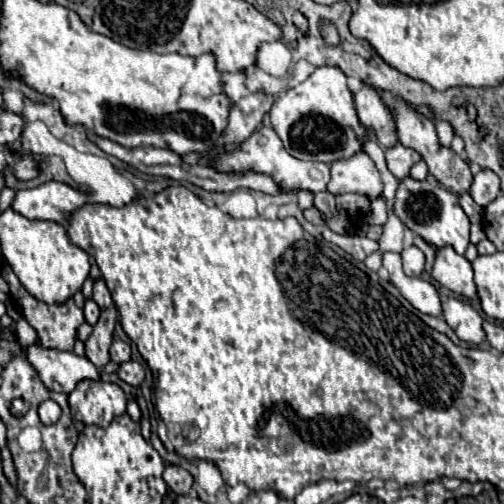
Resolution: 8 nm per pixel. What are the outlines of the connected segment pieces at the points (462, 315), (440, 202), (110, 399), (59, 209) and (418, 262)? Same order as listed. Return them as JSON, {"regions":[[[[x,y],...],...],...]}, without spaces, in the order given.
{"regions":[[[[445,297],[441,305],[447,325],[457,333],[461,341],[477,345],[485,339],[483,317],[475,311],[475,307],[469,301],[457,297]]],[[[411,177],[403,179],[397,189],[395,213],[399,215],[399,219],[407,229],[423,237],[433,247],[451,245],[459,255],[465,253],[469,245],[469,217],[461,209],[457,195],[451,191],[445,191],[445,187],[431,185],[429,181],[415,181]]],[[[83,379],[67,395],[71,415],[85,425],[107,427],[115,417],[125,413],[127,397],[123,389],[115,383]]],[[[47,181],[41,187],[17,191],[17,197],[11,203],[11,207],[29,219],[47,219],[55,223],[65,223],[69,215],[77,207],[83,207],[87,201],[89,195],[71,185]]],[[[407,247],[407,249],[403,249],[401,257],[403,257],[403,271],[405,271],[405,275],[419,277],[423,273],[423,269],[425,269],[425,255],[423,255],[421,249]]]]}

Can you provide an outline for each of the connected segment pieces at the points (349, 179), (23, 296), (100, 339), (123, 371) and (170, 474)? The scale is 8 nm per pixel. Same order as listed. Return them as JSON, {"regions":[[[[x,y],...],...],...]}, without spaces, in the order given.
{"regions":[[[[359,151],[349,159],[331,163],[331,181],[327,183],[327,191],[333,195],[361,193],[369,199],[377,199],[383,193],[383,183],[375,163],[367,153]]],[[[5,265],[5,267],[1,269],[1,275],[3,275],[3,279],[9,283],[13,303],[21,309],[23,317],[25,317],[25,319],[31,323],[31,327],[39,333],[37,343],[43,345],[43,347],[73,351],[73,343],[75,343],[75,339],[77,339],[77,327],[85,321],[81,307],[77,307],[73,299],[69,299],[69,303],[55,303],[55,305],[47,305],[47,303],[41,303],[39,299],[33,299],[33,295],[29,295],[29,293],[25,291],[25,287],[21,285],[21,281],[17,279],[17,275],[13,273],[13,269],[11,269],[9,265]]],[[[107,307],[101,311],[99,321],[93,327],[93,333],[85,341],[85,357],[97,367],[103,369],[109,361],[109,345],[113,341],[113,329],[117,323],[117,311],[115,307]]],[[[129,361],[129,363],[121,363],[119,365],[119,371],[117,371],[119,379],[123,379],[125,383],[133,385],[133,387],[139,387],[145,379],[145,369],[137,363],[137,361]]],[[[167,465],[165,467],[163,479],[177,495],[188,494],[194,482],[192,475],[187,470],[175,465]]]]}

